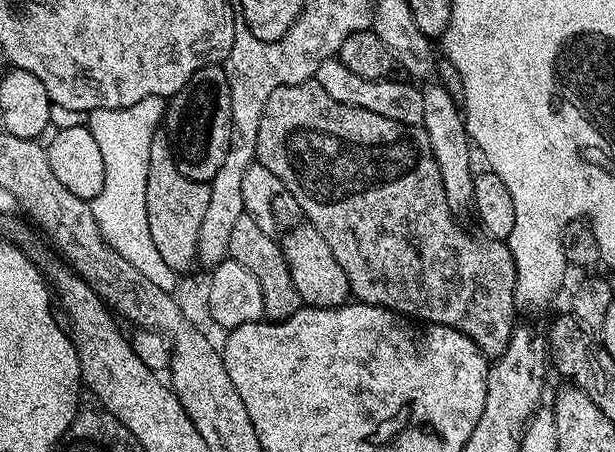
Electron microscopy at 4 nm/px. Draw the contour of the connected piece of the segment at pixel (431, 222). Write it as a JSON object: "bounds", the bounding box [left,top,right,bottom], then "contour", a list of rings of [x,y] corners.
{"bounds":[256,79,519,358],"contour":[[[316,79],[305,80],[302,84],[284,84],[279,86],[267,98],[267,106],[263,110],[263,118],[259,118],[259,138],[257,139],[256,163],[271,170],[283,182],[285,192],[293,195],[295,203],[301,207],[301,212],[306,221],[312,224],[323,238],[327,238],[327,246],[331,246],[331,254],[335,254],[335,262],[343,266],[343,274],[347,274],[349,291],[362,304],[374,304],[380,308],[390,308],[406,318],[412,318],[417,322],[427,324],[438,324],[459,330],[482,352],[486,358],[496,358],[507,350],[511,342],[511,334],[515,327],[513,319],[517,316],[519,305],[515,294],[515,280],[517,271],[513,255],[508,243],[504,240],[492,238],[480,238],[476,240],[468,236],[463,229],[457,225],[458,218],[455,212],[449,208],[447,194],[444,193],[443,182],[440,178],[439,166],[432,154],[428,138],[424,131],[408,124],[400,124],[389,118],[383,118],[381,114],[375,114],[369,110],[356,108],[350,104],[340,104],[323,90],[323,86],[317,84]]]}

